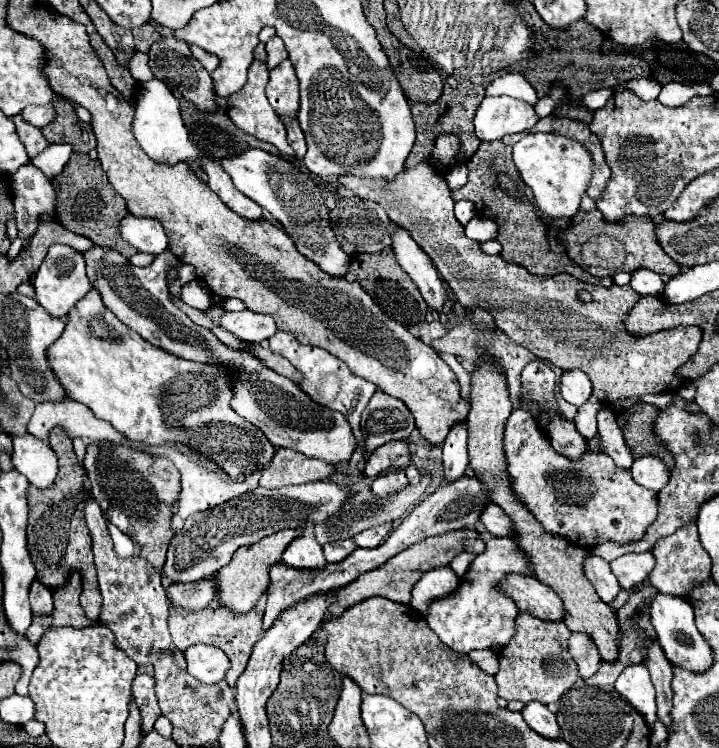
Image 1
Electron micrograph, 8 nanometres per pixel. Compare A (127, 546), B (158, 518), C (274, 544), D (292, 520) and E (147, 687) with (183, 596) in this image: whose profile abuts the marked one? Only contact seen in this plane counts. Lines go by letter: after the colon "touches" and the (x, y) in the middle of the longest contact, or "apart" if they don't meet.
A: apart
B: apart
C: touches (216, 585)
D: touches (194, 581)
E: apart

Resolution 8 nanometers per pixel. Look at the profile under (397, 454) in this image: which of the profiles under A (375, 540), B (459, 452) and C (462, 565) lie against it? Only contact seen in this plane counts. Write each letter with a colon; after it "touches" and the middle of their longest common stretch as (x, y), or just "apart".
A: apart
B: apart
C: apart

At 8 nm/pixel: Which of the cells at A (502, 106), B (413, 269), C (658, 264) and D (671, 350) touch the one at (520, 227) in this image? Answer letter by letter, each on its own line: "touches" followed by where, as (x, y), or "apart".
A: touches (491, 141)
B: apart
C: touches (571, 258)
D: touches (548, 275)

